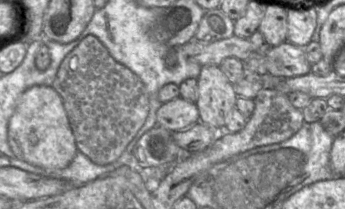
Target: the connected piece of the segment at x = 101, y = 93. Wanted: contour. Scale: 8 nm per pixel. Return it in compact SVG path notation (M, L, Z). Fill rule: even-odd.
M94 35L86 36L67 54L52 87L62 98L78 151L97 165L116 161L149 113L149 97L142 80L118 63Z

